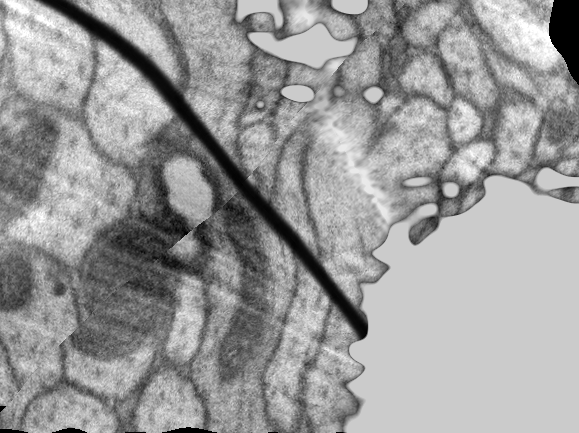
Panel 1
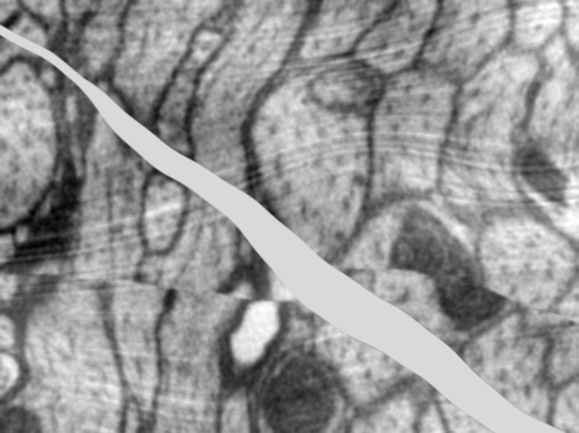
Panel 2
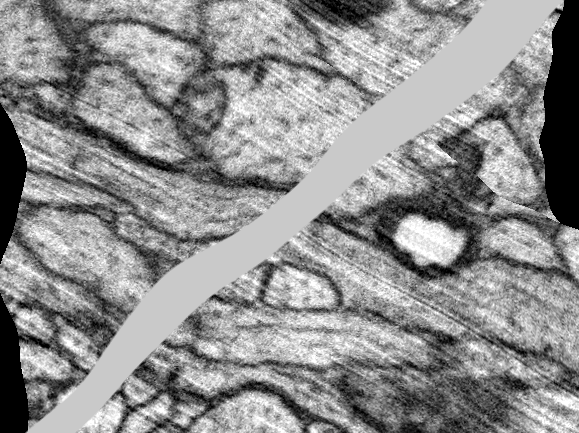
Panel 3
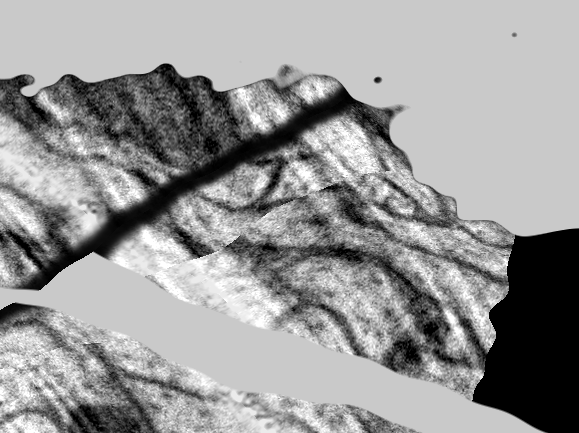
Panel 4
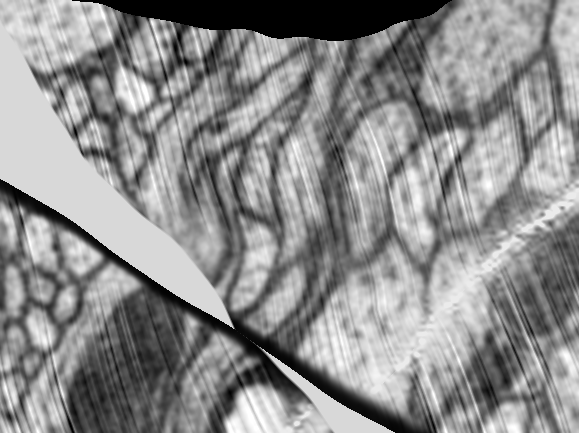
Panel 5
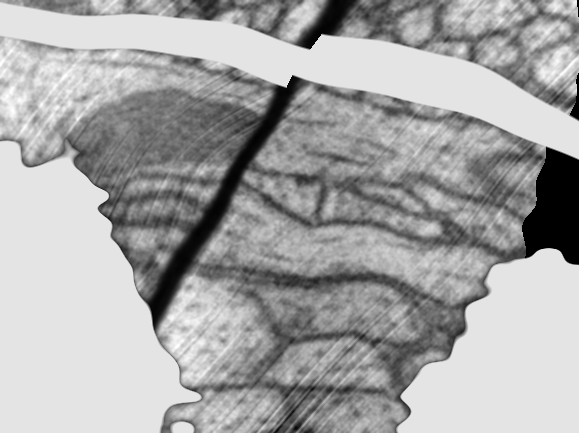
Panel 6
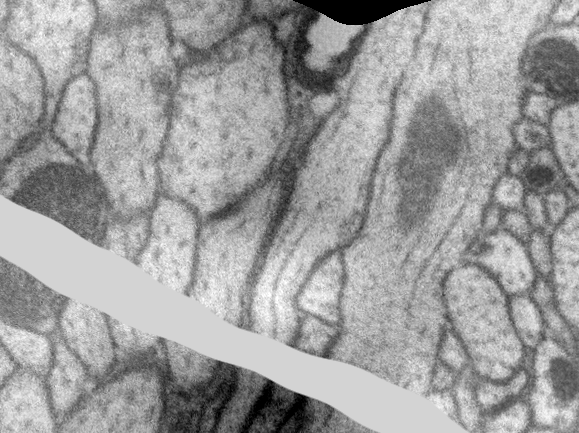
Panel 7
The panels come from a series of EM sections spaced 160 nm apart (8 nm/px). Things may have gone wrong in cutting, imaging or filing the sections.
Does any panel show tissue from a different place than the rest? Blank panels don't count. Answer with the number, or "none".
none

